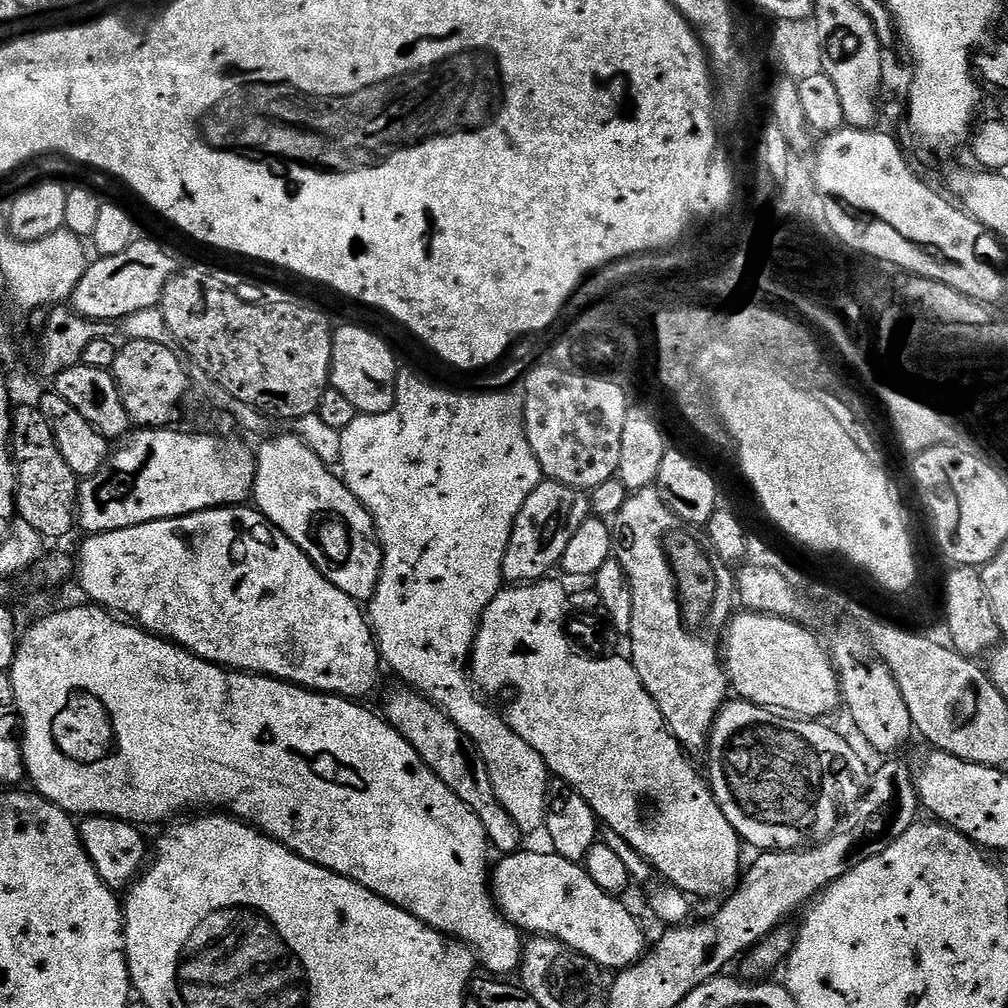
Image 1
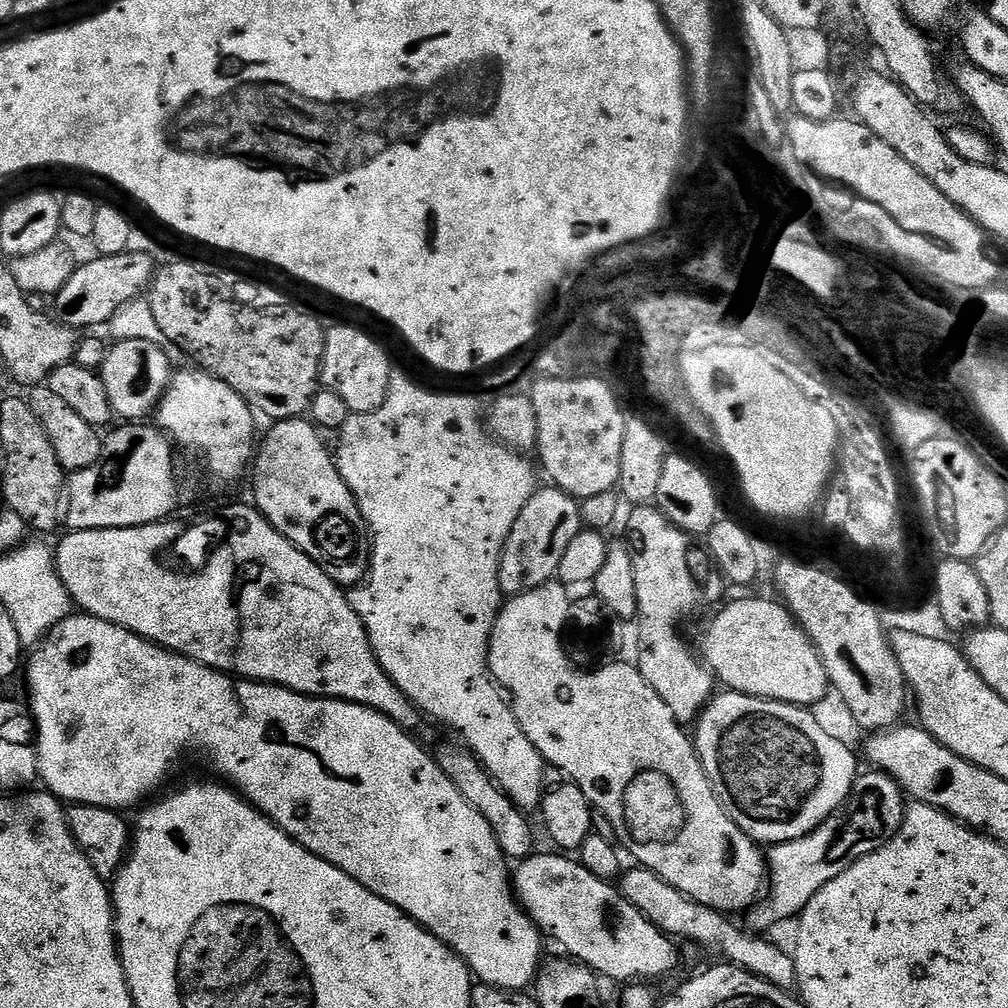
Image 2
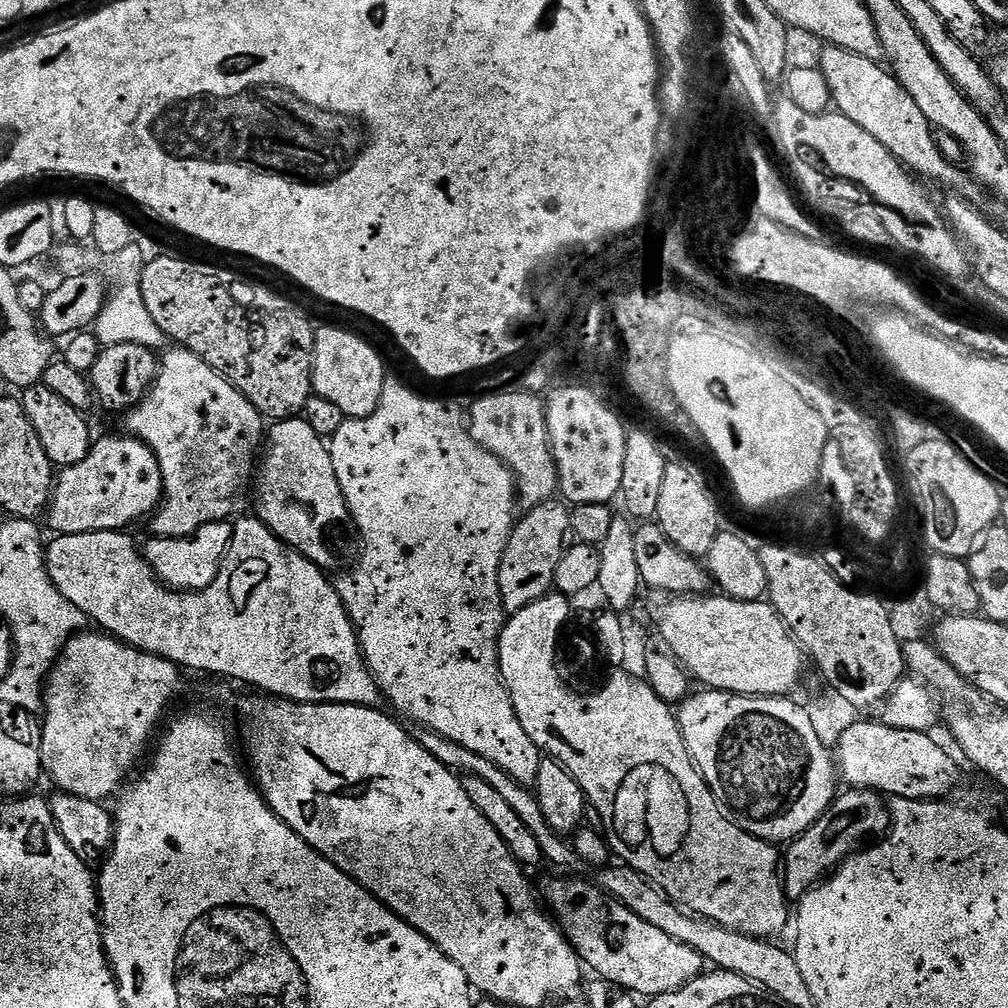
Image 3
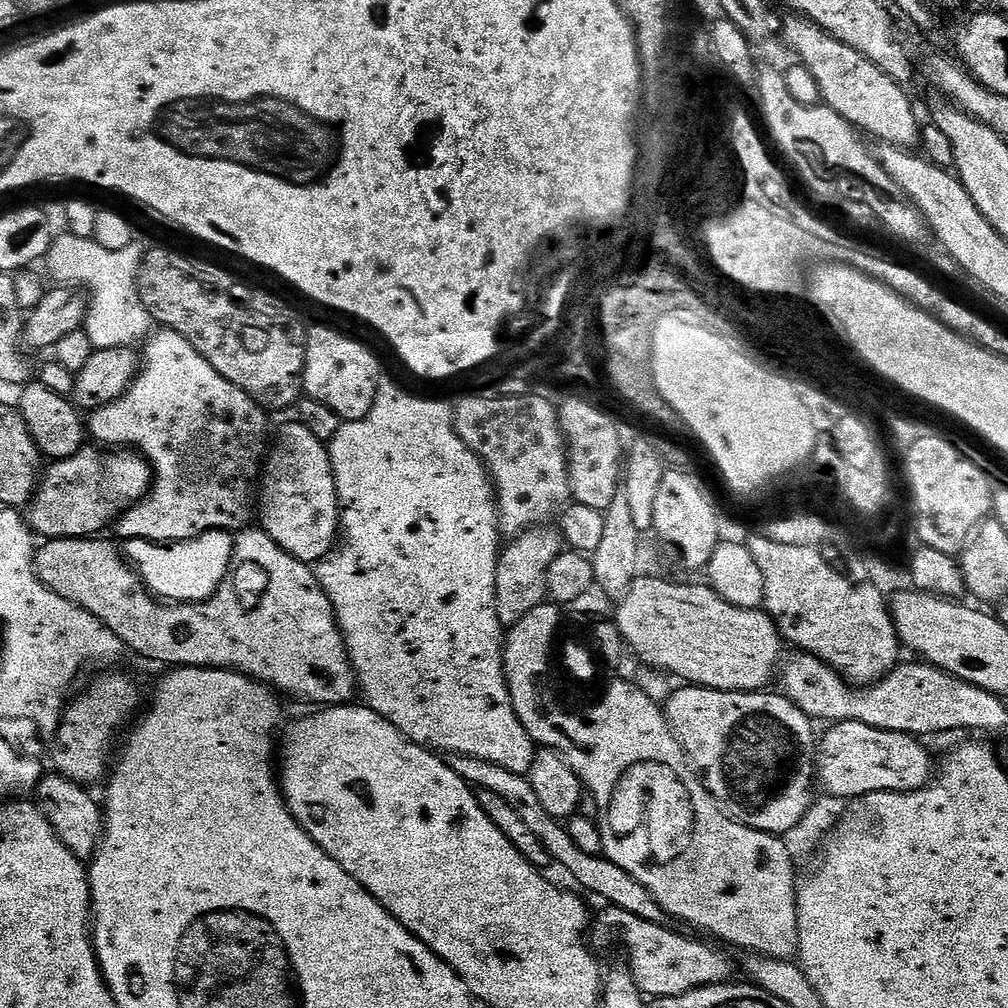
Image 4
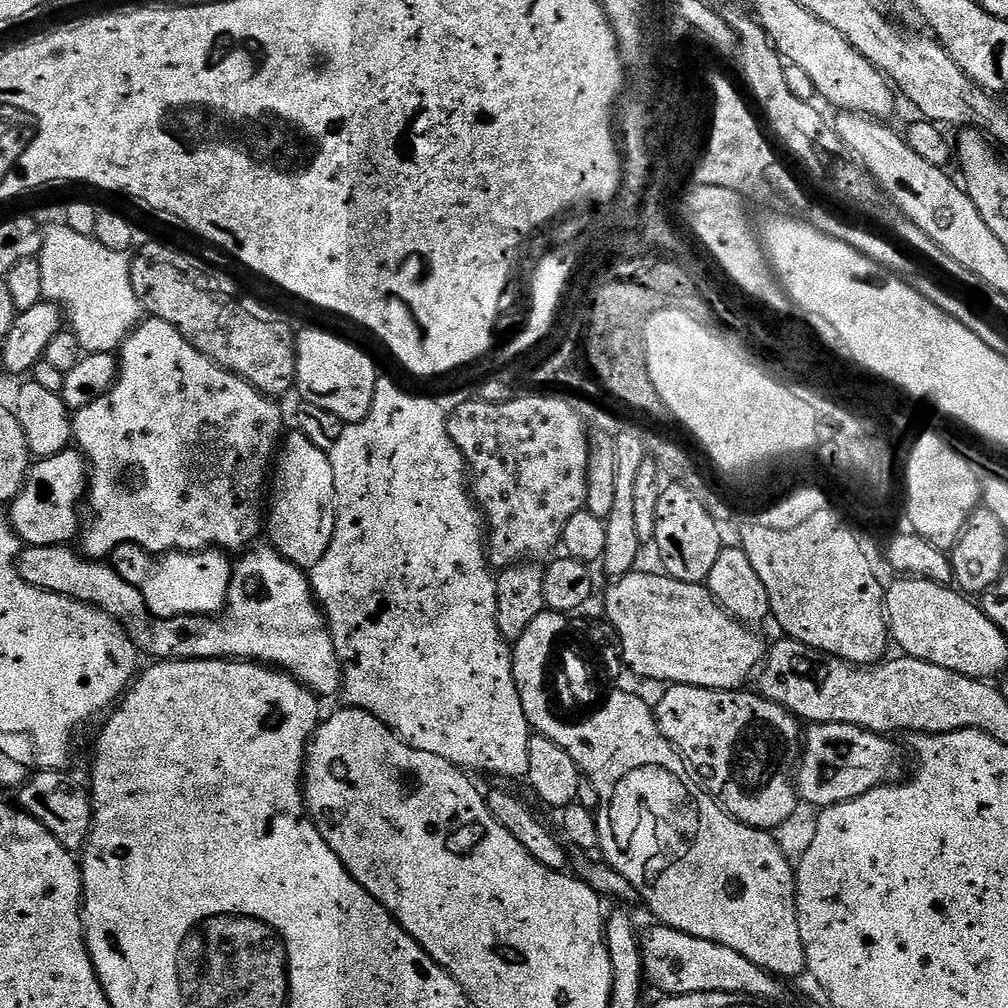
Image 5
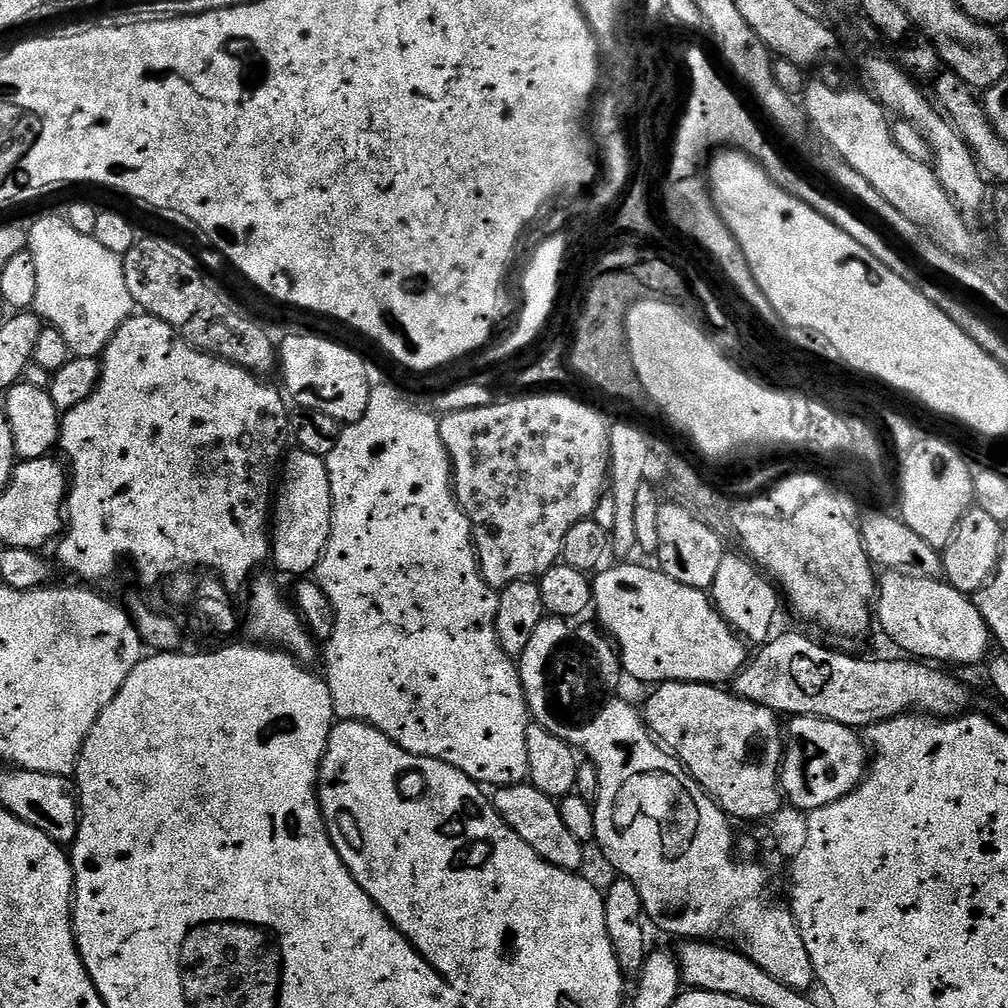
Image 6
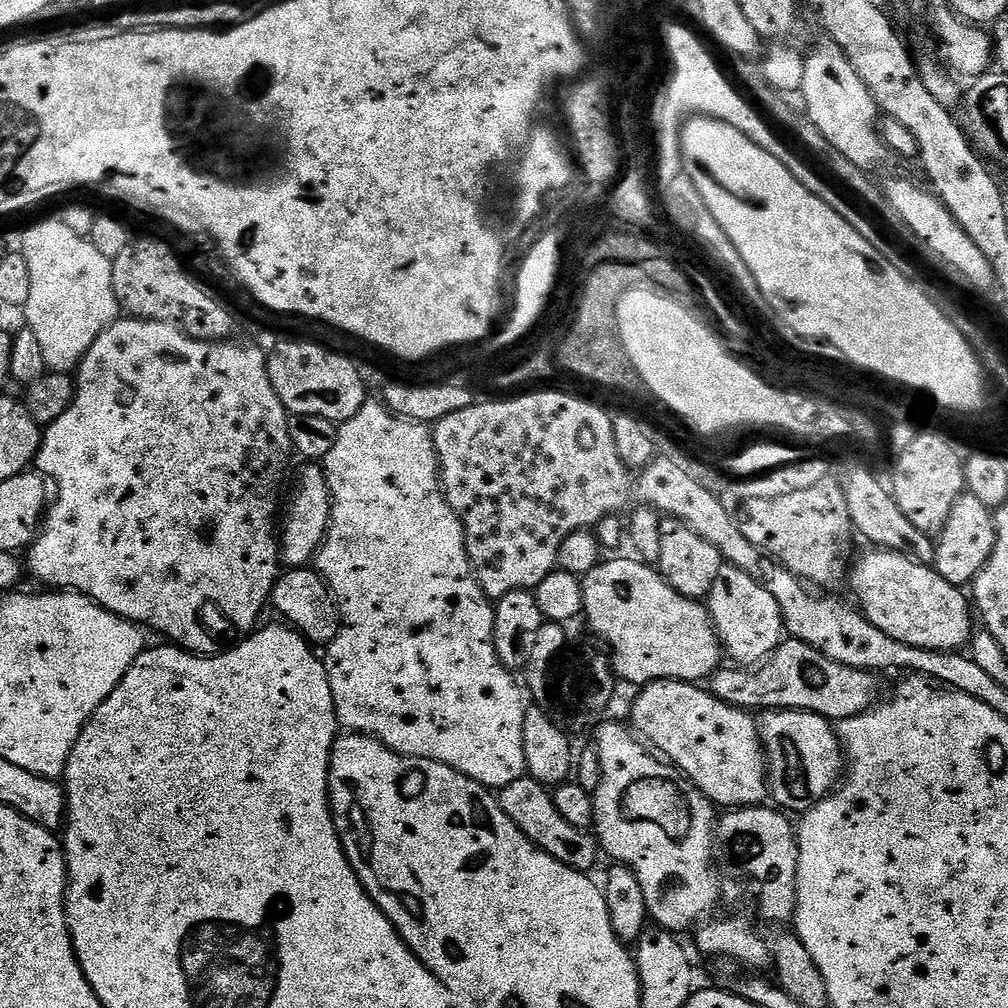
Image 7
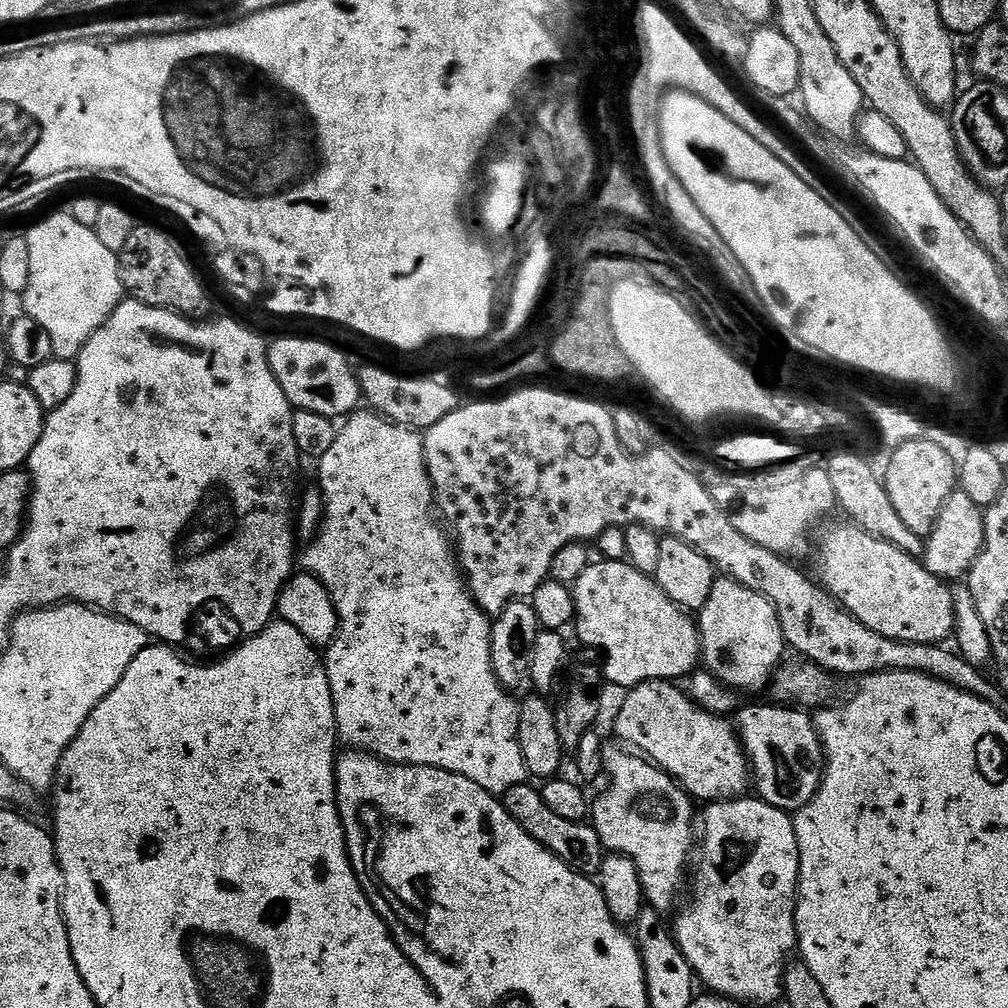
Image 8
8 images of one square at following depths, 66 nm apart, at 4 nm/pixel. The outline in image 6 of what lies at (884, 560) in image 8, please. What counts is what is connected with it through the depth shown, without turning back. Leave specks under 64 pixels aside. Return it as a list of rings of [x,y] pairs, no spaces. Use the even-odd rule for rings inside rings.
[[[888,570],[883,575],[878,580],[874,616],[878,628],[880,624],[881,630],[904,651],[901,653],[920,662],[937,660],[940,666],[985,663],[989,655],[988,643],[991,645],[994,637],[975,603],[965,593],[954,590],[943,579],[909,574],[904,570]]]

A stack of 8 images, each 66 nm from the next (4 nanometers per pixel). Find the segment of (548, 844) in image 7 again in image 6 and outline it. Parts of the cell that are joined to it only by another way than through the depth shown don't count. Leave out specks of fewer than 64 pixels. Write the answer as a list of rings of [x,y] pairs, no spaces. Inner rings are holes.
[[[530,782],[502,784],[493,792],[496,793],[491,793],[490,799],[502,822],[506,822],[506,826],[510,826],[510,830],[514,830],[514,834],[518,834],[522,842],[526,842],[526,846],[533,848],[538,858],[567,872],[579,873],[583,869],[580,867],[584,864],[585,845],[574,838],[574,834],[570,834],[570,830],[562,823],[560,805],[553,797],[542,794],[542,790],[538,790]]]

